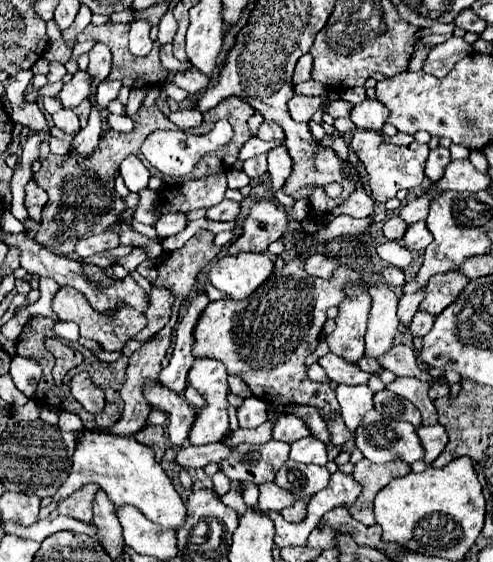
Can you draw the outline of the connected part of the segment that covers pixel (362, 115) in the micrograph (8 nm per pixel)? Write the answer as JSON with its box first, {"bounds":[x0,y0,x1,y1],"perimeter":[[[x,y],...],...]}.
{"bounds":[350,99,388,131],"perimeter":[[[366,99],[354,105],[350,111],[350,119],[358,129],[380,131],[382,125],[386,123],[386,117],[388,117],[388,109],[376,99]]]}

